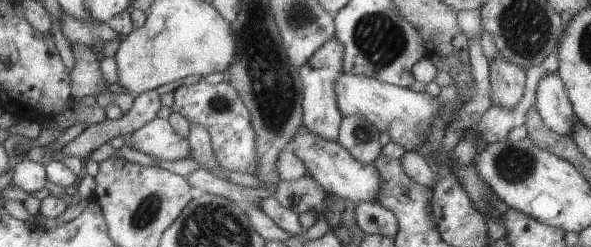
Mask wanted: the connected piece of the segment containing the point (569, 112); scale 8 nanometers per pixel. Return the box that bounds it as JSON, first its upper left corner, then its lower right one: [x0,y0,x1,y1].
[534,72,574,136]

